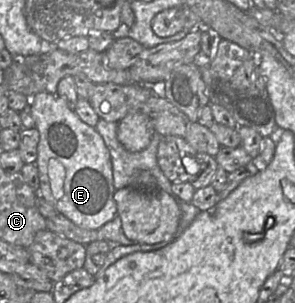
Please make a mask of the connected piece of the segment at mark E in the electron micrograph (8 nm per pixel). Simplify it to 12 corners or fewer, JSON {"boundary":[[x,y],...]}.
{"boundary":[[56,94],[30,96],[43,197],[77,226],[117,216],[109,150]]}

